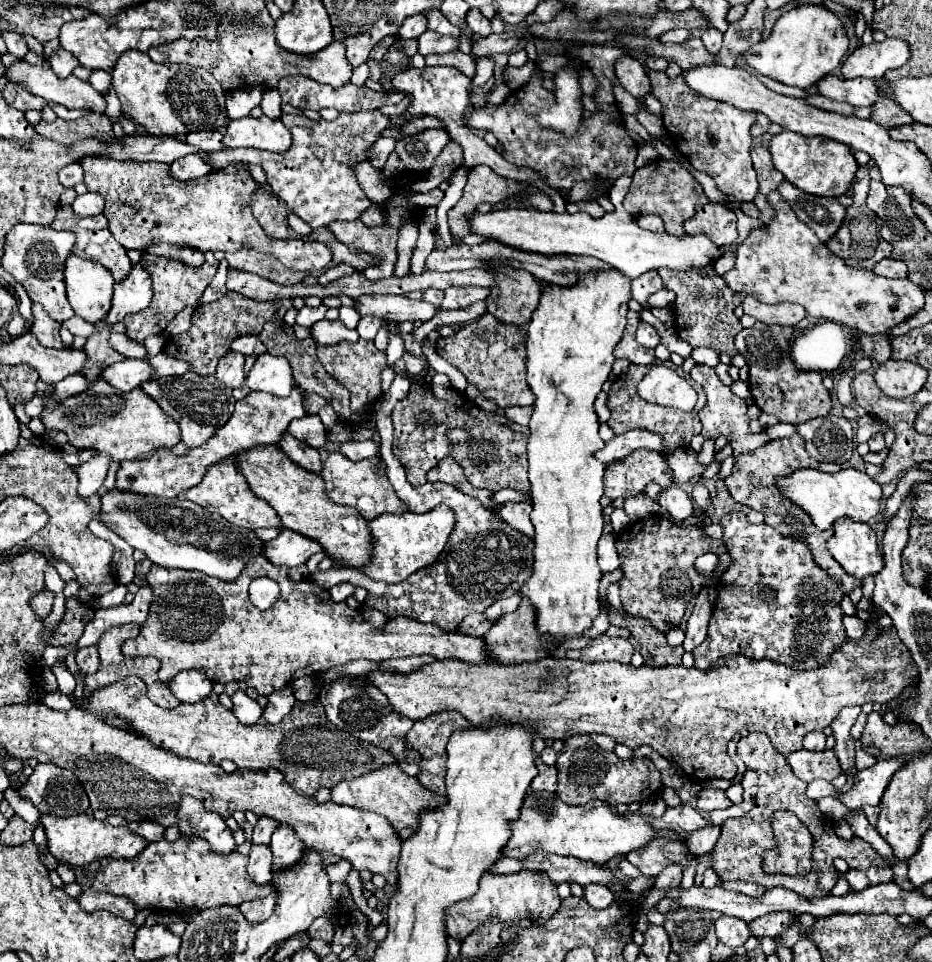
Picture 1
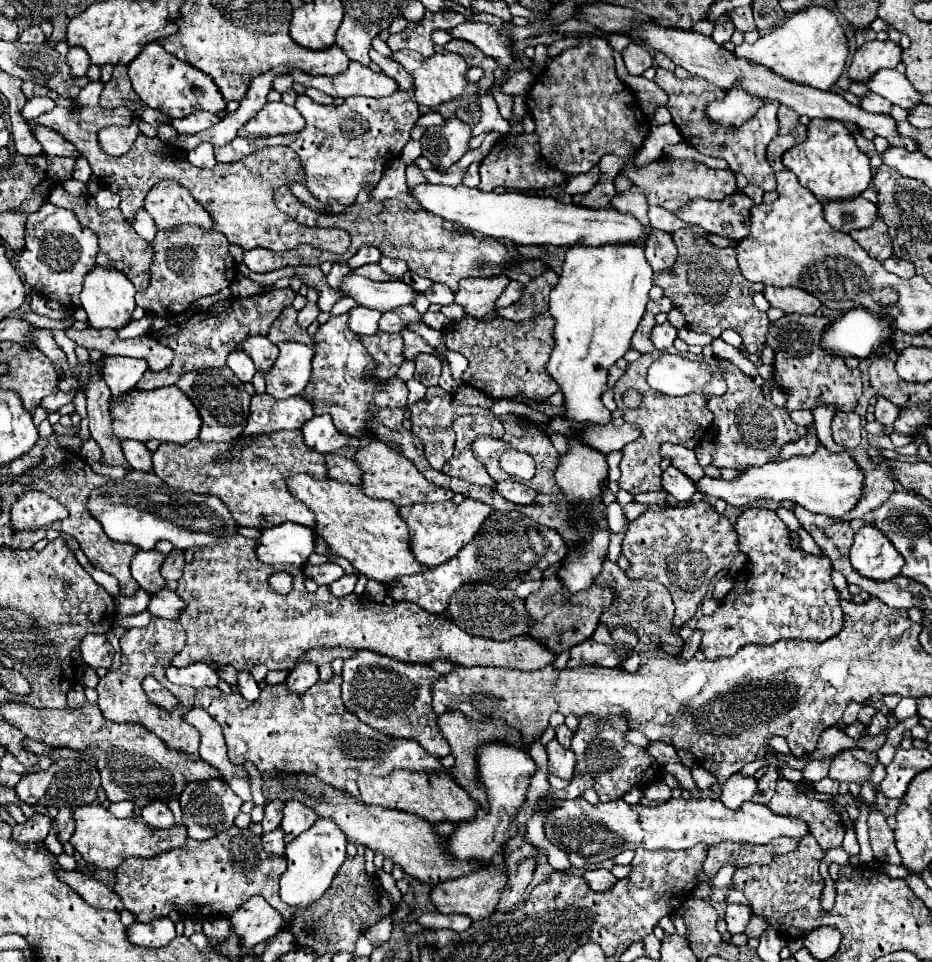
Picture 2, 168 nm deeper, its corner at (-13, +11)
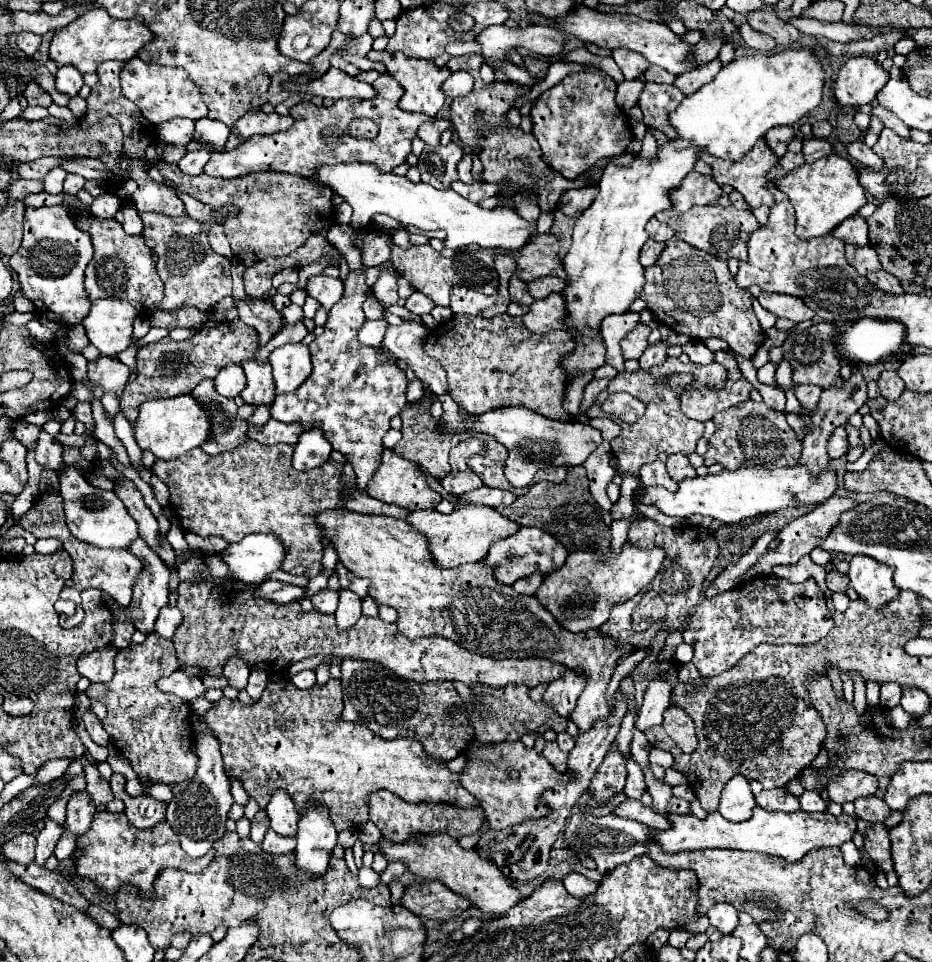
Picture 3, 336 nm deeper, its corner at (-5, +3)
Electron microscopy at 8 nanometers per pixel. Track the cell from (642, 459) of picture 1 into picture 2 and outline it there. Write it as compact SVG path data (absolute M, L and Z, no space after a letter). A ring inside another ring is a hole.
M664 443L660 447L660 455L662 457L670 457L672 465L676 469L680 469L684 475L688 475L692 481L698 481L700 477L704 477L702 467L698 465L698 459L694 455L692 449L686 449L682 445L672 445L672 443Z

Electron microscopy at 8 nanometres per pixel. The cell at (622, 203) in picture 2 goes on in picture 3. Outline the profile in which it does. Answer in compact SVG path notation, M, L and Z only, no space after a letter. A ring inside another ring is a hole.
M786 49L778 55L746 55L738 57L726 67L720 69L720 73L710 81L708 85L700 87L696 93L688 95L676 111L670 113L670 125L676 131L676 139L670 139L668 143L660 143L656 151L656 159L640 159L634 157L630 167L608 163L600 183L598 183L598 197L594 203L576 219L574 233L572 233L572 247L564 255L564 269L568 273L568 287L564 289L568 319L566 325L582 333L582 343L576 345L576 349L564 359L564 367L568 373L568 379L574 375L598 369L604 365L606 345L600 335L600 321L606 315L612 313L626 313L632 301L640 295L644 287L644 267L638 261L642 245L648 241L648 233L644 231L644 225L658 213L672 209L670 191L678 189L682 185L682 179L694 169L698 157L702 153L708 153L712 157L736 161L742 159L760 137L764 137L774 127L794 125L800 121L806 113L810 113L822 99L822 87L824 87L824 69L822 63L812 55L810 49Z

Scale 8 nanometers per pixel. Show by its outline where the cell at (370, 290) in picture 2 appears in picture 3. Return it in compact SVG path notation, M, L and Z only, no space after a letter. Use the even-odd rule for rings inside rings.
M316 275L316 277L310 277L306 281L304 291L306 291L306 295L314 297L316 301L320 301L322 307L332 309L332 305L344 293L344 283L342 283L342 279L334 279L334 277L326 277L326 275Z

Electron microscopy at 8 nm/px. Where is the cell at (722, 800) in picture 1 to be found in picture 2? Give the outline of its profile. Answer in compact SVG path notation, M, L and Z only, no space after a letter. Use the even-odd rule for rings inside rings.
M734 773L724 785L720 793L720 801L730 807L738 809L744 801L750 801L750 797L756 793L756 779L754 777L742 777L740 773Z

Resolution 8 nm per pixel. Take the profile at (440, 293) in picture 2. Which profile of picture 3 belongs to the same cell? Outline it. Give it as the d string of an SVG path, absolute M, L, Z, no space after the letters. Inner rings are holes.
M414 291L408 299L406 299L406 305L404 305L410 313L414 313L414 315L426 315L426 313L430 313L432 309L434 309L434 301L432 299L428 299L424 293L420 293L420 291Z

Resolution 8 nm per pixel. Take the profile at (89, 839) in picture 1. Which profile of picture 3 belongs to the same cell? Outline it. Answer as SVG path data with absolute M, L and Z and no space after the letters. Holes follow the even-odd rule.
M108 811L96 813L90 831L82 839L78 839L78 847L80 849L76 851L76 865L82 877L88 877L90 881L98 883L98 887L112 897L118 893L122 885L134 885L140 889L140 897L146 899L152 899L154 879L162 869L176 867L190 873L200 873L204 867L208 867L208 863L212 863L216 855L216 851L210 849L208 855L192 859L182 851L176 833L168 827L166 821L160 821L152 829L140 831L132 827L132 823L124 813L108 813Z

